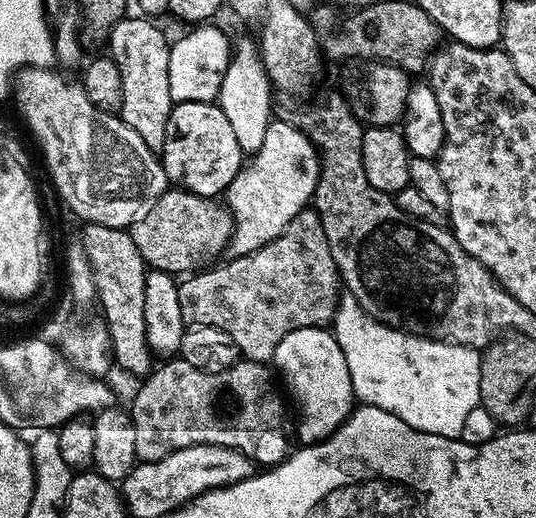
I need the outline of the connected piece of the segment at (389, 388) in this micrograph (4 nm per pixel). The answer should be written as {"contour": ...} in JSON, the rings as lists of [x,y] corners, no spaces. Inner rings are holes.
{"contour":[[[351,296],[341,297],[337,305],[334,335],[349,366],[353,394],[363,405],[382,408],[398,416],[398,420],[410,424],[410,428],[447,438],[459,438],[466,415],[480,405],[481,351],[470,346],[460,346],[456,342],[421,336],[404,328],[395,330],[384,322],[387,321],[363,310]]]}

